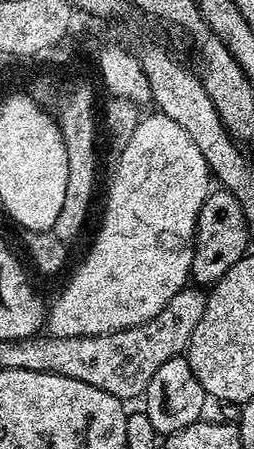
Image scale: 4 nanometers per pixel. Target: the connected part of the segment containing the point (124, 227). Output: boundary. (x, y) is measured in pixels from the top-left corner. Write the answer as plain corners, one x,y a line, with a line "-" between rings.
152,112
151,115
140,117
139,123
133,131
133,136
129,139
129,144
121,152
118,161
114,163
115,175
111,178
111,187
107,190
107,207
103,210
103,223
99,226
99,231
95,234
95,243
91,246
91,251
83,258
83,263
75,270
75,275
67,282
67,287
59,294
59,299
55,303
50,303
49,313
45,318
45,326
54,337
72,338
73,336
97,336
98,334
112,334
125,328
133,328
141,325
142,322
153,320
173,296
177,296
179,290
188,285
191,278
191,265
193,264
193,252
195,251
195,221
201,212
201,204
211,194
213,189
213,175
205,156
201,156
201,148
193,144
193,136
177,124
177,120
169,120
169,116

